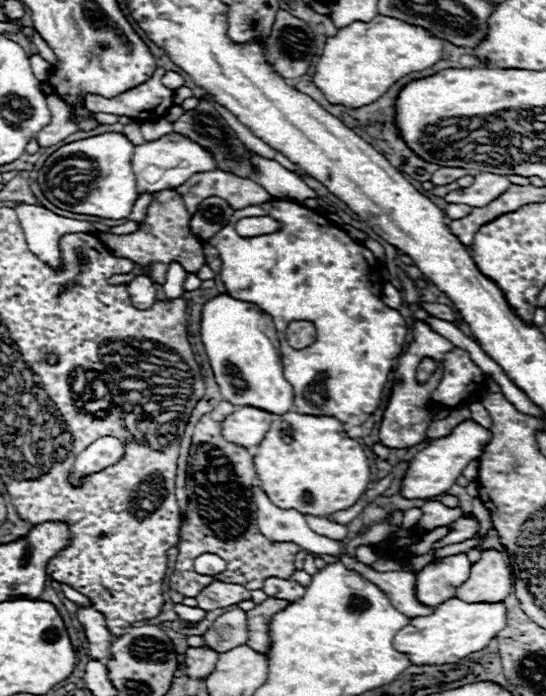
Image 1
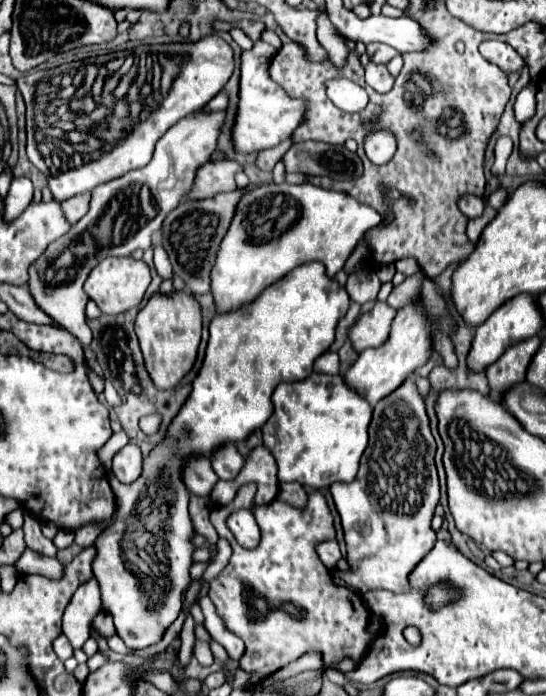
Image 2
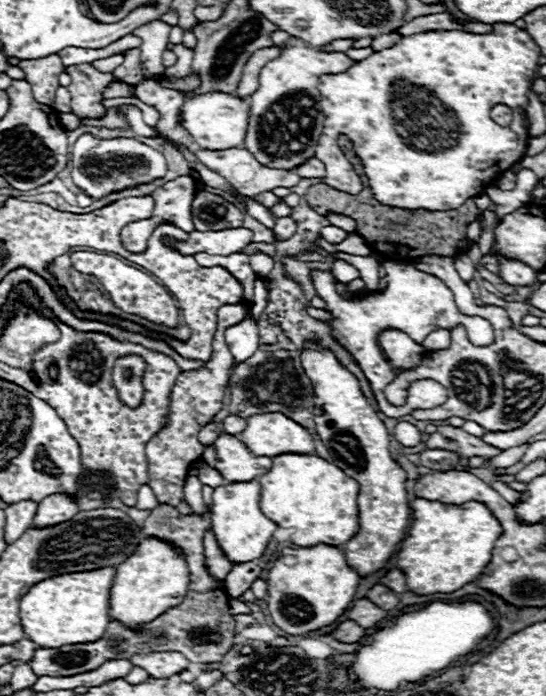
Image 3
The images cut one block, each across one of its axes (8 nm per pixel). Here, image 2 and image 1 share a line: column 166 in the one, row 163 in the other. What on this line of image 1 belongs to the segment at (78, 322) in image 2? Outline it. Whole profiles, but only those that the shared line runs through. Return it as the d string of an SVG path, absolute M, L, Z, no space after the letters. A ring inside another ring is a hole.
M170 132L158 140L152 140L152 142L146 142L146 144L140 144L136 146L134 154L132 154L132 170L136 174L136 188L138 188L138 194L144 194L144 192L160 192L160 190L166 190L166 188L176 188L180 186L180 182L186 182L192 174L196 172L208 172L208 170L216 170L216 164L212 160L212 156L202 148L202 146L196 146L196 142L184 138L182 134L176 134L176 132ZM148 166L158 166L162 168L162 176L158 182L146 182L140 172Z

